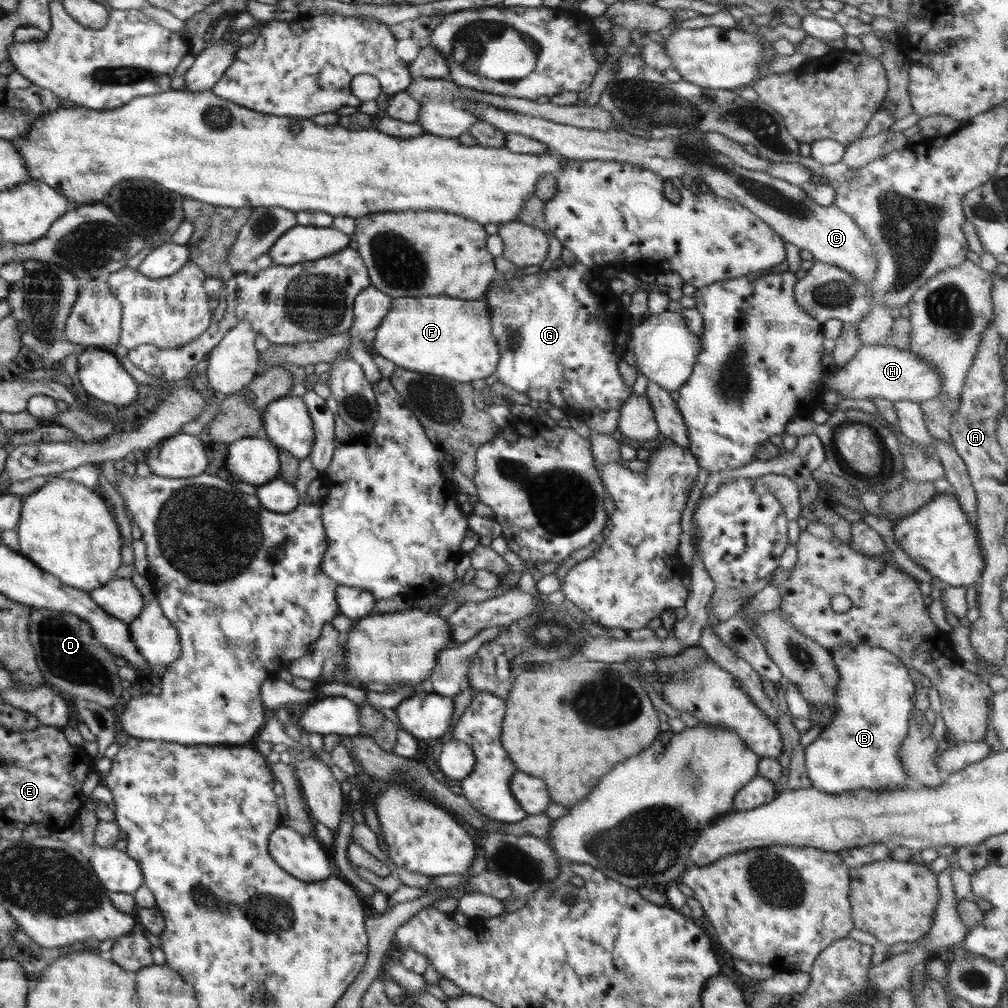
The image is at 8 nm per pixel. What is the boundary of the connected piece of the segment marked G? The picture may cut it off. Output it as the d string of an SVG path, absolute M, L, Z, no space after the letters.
M576 261L572 266L562 265L561 267L552 267L547 272L540 271L538 274L528 274L524 278L514 280L515 272L504 272L496 274L493 282L490 284L483 299L489 308L489 317L491 324L491 333L498 345L500 351L499 363L496 365L495 374L500 382L507 384L517 390L525 400L538 400L544 406L556 406L560 408L570 418L586 420L593 410L601 408L602 410L620 410L622 405L629 399L631 388L624 385L624 380L618 373L618 365L623 362L623 357L628 352L628 342L631 338L632 323L630 319L631 311L621 306L619 296L615 295L610 289L608 282L598 274L591 272L591 268Z

